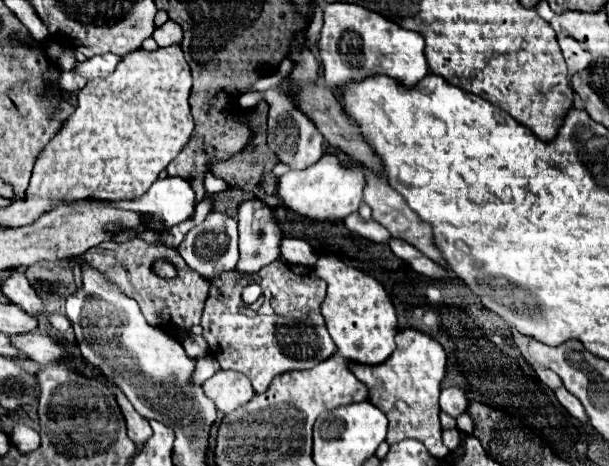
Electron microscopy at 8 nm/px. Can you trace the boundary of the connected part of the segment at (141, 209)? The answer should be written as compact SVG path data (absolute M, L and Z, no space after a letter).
M160 178L156 180L142 196L138 198L122 198L114 200L114 208L130 210L146 216L146 228L162 224L164 228L172 228L184 220L188 220L194 210L194 192L190 184L182 178Z

